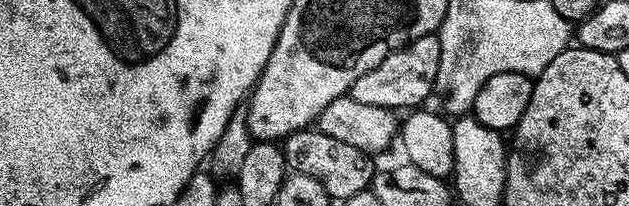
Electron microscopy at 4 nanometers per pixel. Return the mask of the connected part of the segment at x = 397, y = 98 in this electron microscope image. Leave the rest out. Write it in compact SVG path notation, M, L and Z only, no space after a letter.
M437 33L418 37L403 49L389 53L372 71L360 75L352 83L348 96L368 107L384 107L391 111L410 111L421 106L434 93L436 71L440 71L440 39Z

